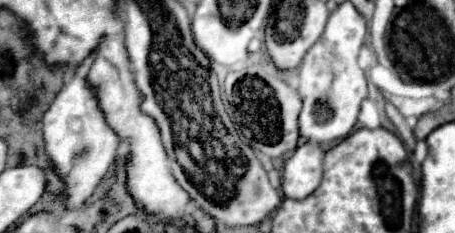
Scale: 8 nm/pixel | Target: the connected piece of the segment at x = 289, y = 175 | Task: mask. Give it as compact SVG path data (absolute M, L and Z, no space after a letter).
M305 143L297 147L295 155L287 159L283 167L283 193L289 199L309 197L321 183L323 151L317 143Z

